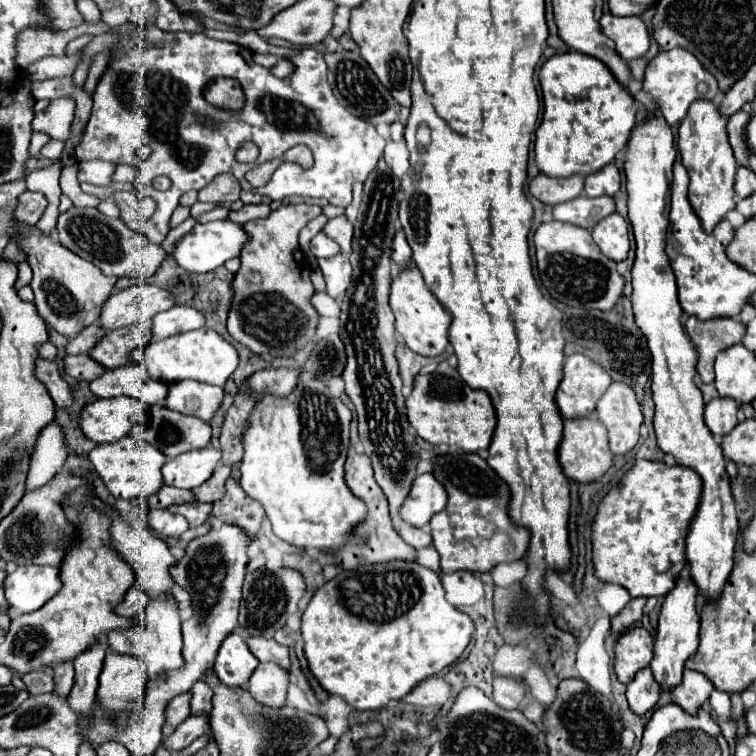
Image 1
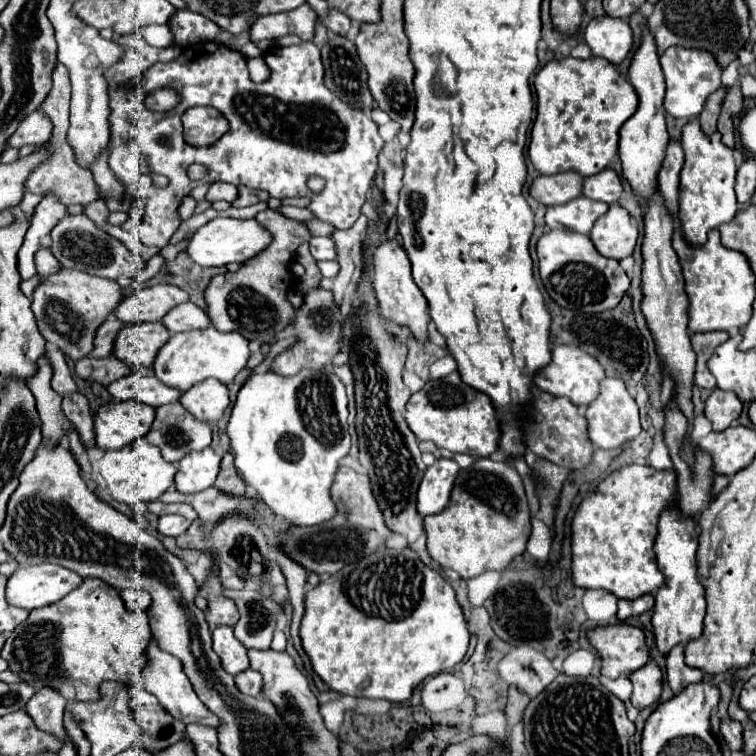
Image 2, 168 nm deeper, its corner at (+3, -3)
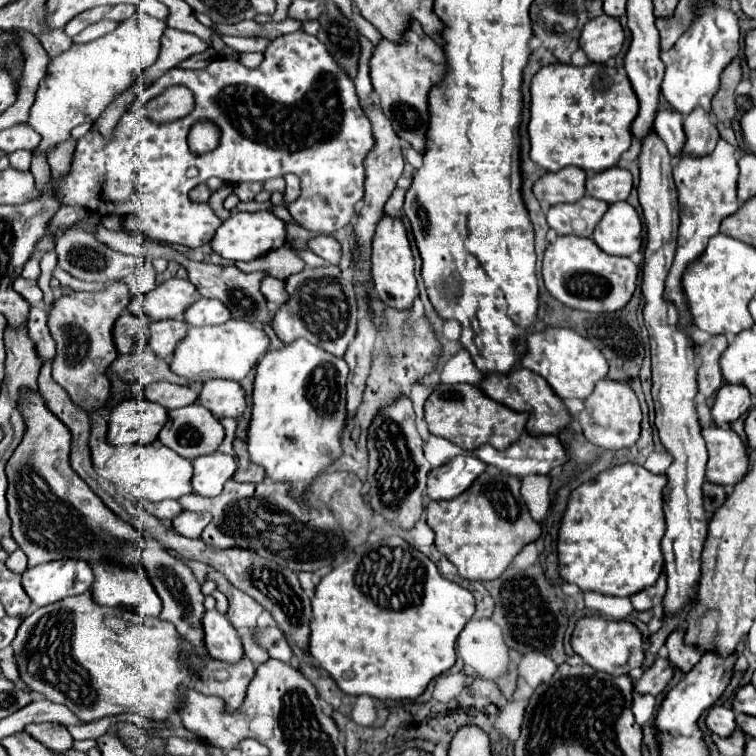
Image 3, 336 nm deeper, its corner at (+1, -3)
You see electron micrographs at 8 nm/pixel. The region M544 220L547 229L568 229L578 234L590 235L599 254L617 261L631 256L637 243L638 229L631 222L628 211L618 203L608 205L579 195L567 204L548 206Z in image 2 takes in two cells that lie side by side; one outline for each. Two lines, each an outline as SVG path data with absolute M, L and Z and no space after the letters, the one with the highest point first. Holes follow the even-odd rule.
M579 195L567 204L548 206L544 220L547 229L568 229L578 234L590 235L597 219L607 213L609 207L605 202Z
M618 203L610 205L590 232L595 249L602 256L623 260L631 256L637 243L638 229L631 222L630 214Z

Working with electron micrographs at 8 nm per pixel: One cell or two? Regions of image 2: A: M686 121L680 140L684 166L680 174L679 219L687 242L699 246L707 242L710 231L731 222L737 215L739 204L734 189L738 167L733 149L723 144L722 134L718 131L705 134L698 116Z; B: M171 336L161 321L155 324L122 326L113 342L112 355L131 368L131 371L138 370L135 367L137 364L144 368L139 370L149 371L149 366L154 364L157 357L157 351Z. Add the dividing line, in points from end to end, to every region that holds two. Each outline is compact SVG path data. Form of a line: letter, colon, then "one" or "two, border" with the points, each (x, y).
A: one
B: one

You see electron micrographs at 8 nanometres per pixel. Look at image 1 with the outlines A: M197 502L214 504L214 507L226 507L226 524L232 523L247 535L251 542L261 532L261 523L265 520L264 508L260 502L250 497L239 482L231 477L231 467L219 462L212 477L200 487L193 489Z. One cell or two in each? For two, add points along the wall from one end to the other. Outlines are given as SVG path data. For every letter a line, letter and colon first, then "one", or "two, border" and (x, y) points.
A: two, border (230, 475), (225, 482), (225, 492), (222, 497), (212, 503)

